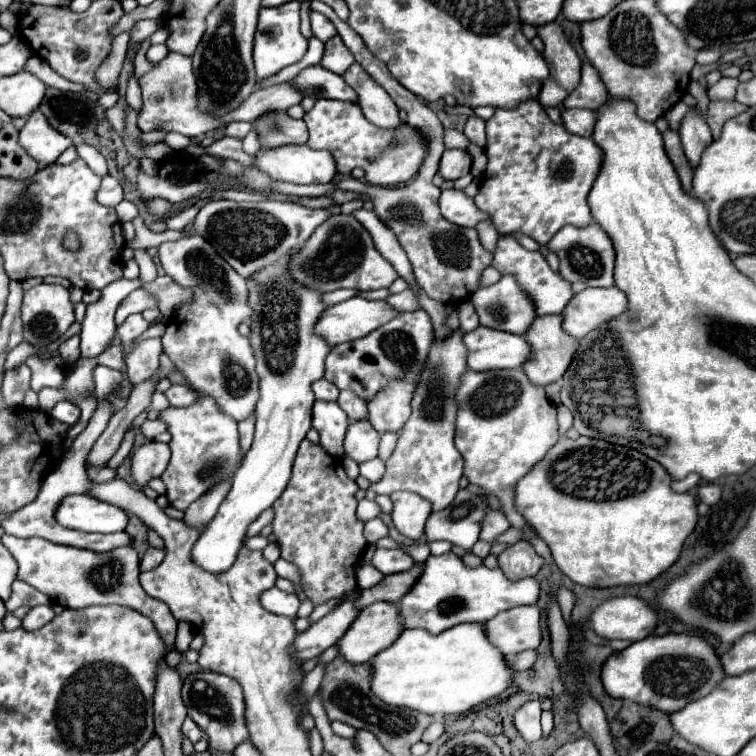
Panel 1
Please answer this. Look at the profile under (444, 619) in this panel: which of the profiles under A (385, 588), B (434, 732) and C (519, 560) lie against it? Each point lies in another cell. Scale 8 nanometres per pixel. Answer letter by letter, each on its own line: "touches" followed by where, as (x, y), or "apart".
A: touches (412, 585)
B: apart
C: touches (514, 579)

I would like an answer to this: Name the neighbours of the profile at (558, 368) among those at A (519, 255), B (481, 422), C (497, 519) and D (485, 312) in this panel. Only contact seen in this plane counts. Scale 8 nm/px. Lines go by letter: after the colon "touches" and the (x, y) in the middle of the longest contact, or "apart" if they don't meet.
A: touches (548, 314)
B: touches (529, 380)
C: apart
D: touches (530, 325)

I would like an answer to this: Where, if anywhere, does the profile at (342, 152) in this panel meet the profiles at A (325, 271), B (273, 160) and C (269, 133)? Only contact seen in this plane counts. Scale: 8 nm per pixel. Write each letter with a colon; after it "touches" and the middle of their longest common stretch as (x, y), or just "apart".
A: apart
B: touches (327, 151)
C: touches (307, 130)

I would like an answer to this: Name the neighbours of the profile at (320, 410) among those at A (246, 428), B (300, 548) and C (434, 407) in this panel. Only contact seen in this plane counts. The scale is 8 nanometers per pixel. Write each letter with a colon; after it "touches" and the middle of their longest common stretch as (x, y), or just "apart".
A: apart
B: touches (329, 452)
C: apart

